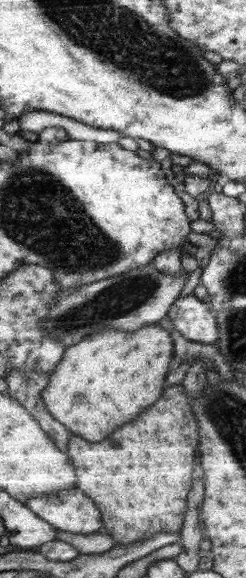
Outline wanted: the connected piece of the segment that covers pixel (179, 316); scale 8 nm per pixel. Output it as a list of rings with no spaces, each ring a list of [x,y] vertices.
[[[194,293],[179,297],[169,311],[173,329],[184,338],[203,344],[218,344],[221,337],[218,319],[210,307]]]

